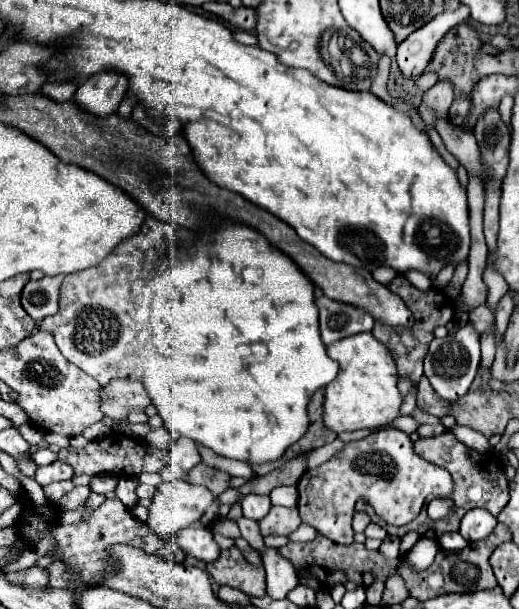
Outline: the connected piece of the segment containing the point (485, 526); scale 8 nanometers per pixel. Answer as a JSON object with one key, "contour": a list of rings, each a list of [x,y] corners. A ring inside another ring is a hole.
{"contour":[[[470,510],[460,524],[460,534],[468,540],[468,542],[476,542],[476,540],[484,540],[496,526],[496,518],[492,514],[488,514],[488,510]]]}

